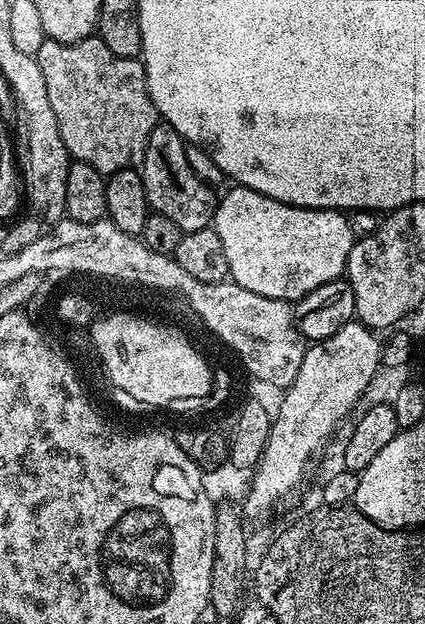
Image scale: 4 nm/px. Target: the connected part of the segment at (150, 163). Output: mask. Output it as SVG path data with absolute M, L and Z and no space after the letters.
M156 123L153 134L145 146L141 175L147 202L152 213L170 218L177 222L181 231L192 232L208 227L215 219L216 193L208 184L201 182L185 158L185 141L168 124Z

